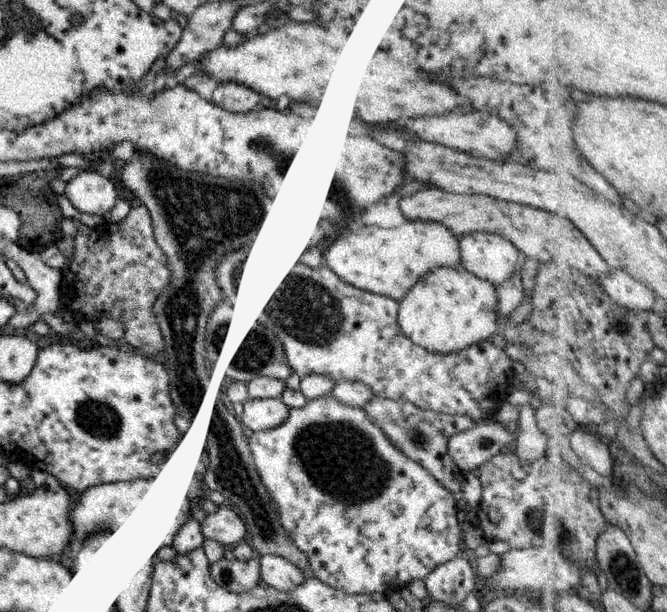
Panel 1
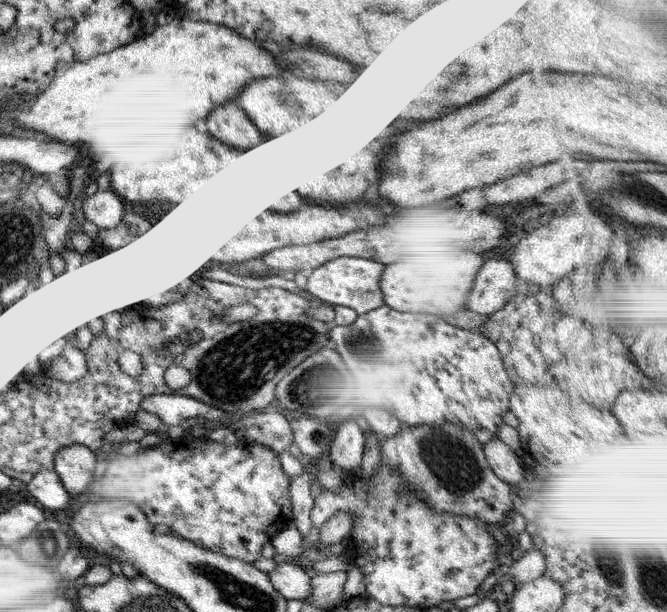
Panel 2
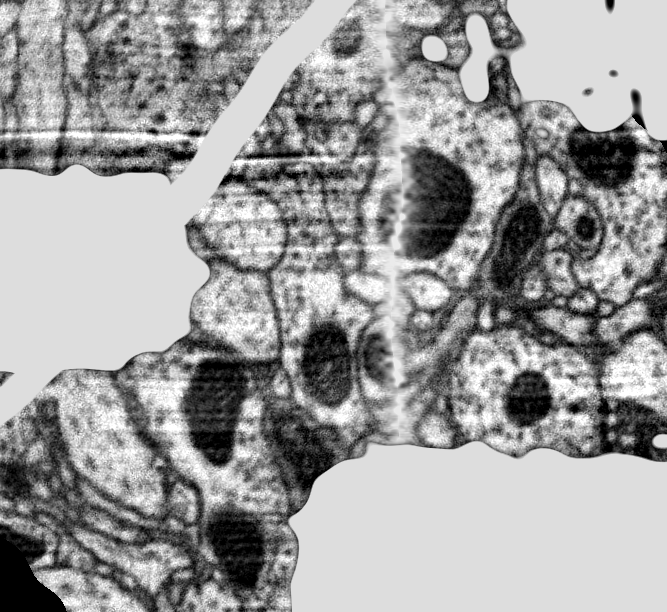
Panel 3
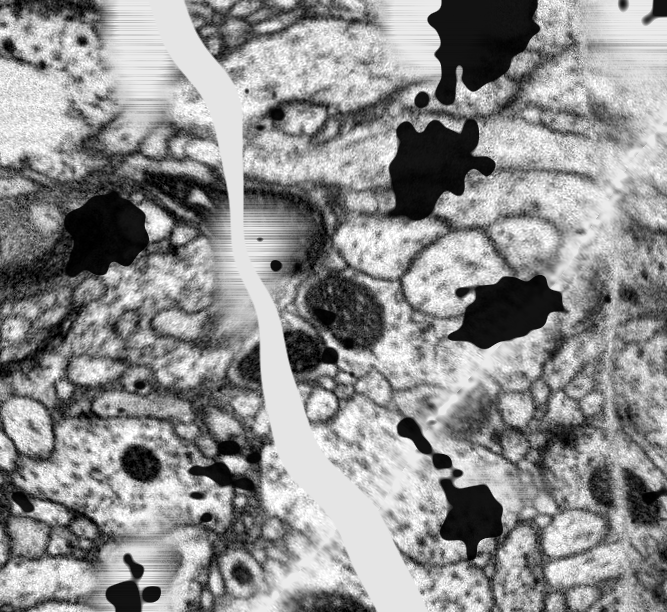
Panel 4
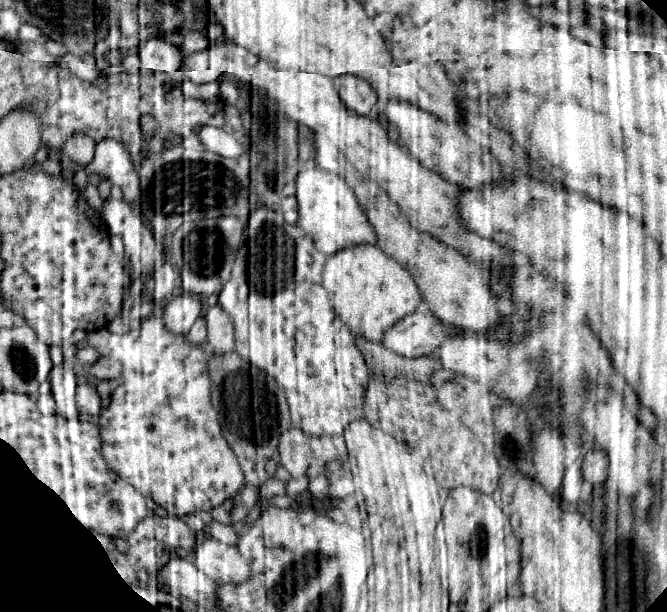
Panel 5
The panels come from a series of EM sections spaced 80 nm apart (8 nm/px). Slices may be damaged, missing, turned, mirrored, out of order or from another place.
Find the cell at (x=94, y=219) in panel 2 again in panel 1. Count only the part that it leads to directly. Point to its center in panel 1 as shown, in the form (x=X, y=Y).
(x=89, y=193)

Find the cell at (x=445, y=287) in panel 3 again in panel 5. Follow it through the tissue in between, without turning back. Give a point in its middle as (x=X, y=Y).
(x=180, y=313)

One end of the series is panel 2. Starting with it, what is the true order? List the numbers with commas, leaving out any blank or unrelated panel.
2, 5, 4, 1, 3

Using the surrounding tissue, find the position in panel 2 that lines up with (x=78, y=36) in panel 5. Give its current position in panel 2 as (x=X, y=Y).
(x=28, y=247)

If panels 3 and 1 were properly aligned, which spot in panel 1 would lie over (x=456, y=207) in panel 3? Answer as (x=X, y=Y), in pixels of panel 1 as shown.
(x=324, y=484)

